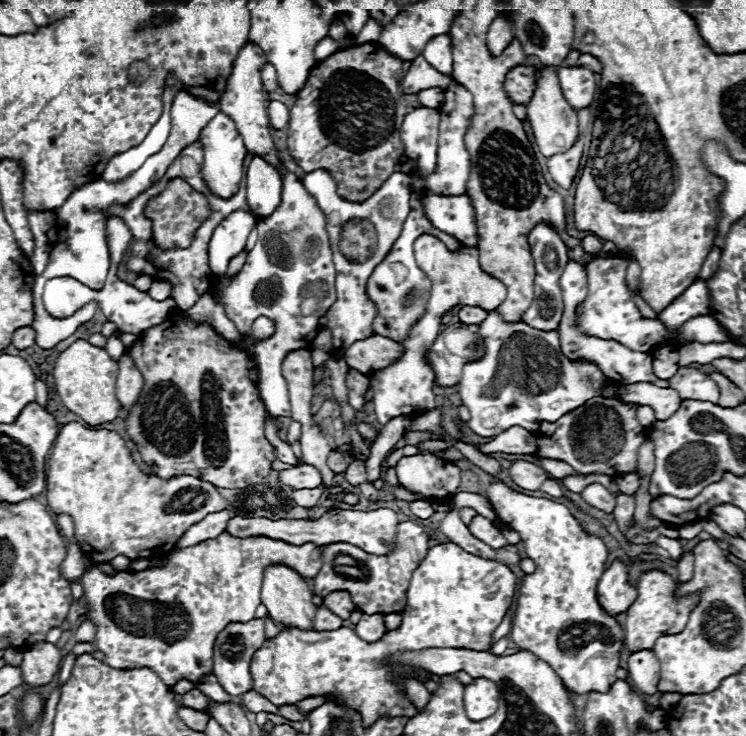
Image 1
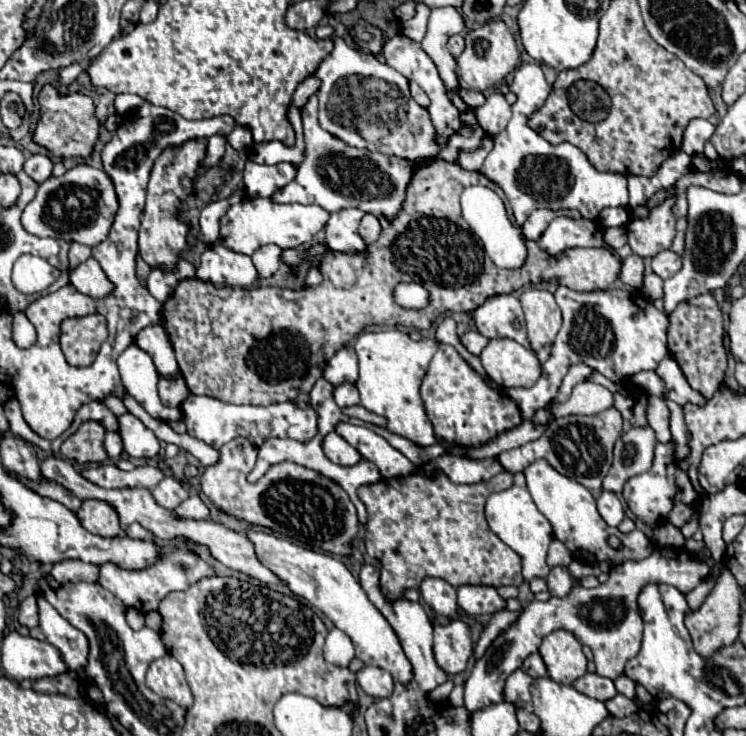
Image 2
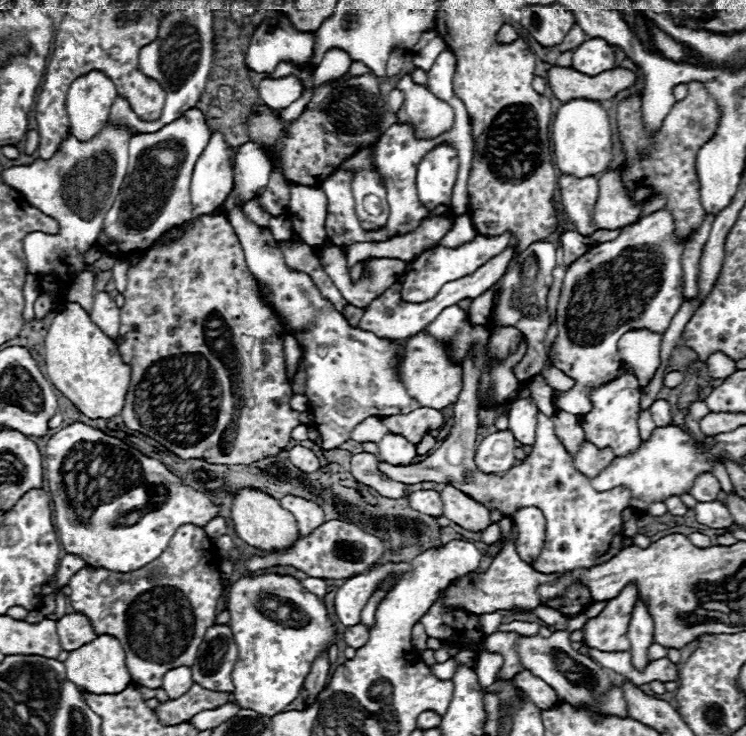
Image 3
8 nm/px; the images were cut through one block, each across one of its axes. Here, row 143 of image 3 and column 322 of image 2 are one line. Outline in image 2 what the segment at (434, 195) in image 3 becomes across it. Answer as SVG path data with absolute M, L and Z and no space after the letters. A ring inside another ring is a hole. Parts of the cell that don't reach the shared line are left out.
M330 432L326 438L324 438L324 454L334 462L334 464L340 464L340 466L354 466L362 460L362 456L358 454L356 448L352 448L344 438L340 438L336 432Z

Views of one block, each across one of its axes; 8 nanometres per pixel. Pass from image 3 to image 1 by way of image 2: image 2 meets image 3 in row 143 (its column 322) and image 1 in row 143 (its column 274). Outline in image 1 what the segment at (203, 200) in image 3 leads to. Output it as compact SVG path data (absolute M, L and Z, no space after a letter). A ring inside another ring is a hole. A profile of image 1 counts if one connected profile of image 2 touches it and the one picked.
M218 112L218 116L214 116L214 120L210 120L210 124L202 130L200 140L204 146L204 162L202 162L200 174L206 186L210 188L212 194L220 198L230 198L240 188L242 174L244 174L244 158L248 154L242 136L238 134L234 122L224 112Z

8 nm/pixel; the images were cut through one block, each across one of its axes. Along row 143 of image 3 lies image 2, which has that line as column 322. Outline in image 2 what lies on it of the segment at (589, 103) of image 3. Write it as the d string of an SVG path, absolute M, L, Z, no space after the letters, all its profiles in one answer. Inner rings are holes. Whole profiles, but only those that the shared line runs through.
M246 530L244 536L252 542L258 560L266 568L270 568L294 594L308 600L314 608L322 610L334 622L336 628L340 628L352 638L352 644L356 648L356 658L360 658L366 666L378 666L388 670L396 682L402 682L402 684L410 682L412 666L402 652L398 636L394 634L388 620L368 600L360 582L350 574L344 562L336 560L330 554L300 548L272 534Z

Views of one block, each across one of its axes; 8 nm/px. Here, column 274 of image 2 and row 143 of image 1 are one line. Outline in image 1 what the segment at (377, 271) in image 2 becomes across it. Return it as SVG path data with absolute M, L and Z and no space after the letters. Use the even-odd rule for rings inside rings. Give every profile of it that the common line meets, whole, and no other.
M362 44L348 50L340 50L328 56L326 60L318 62L310 70L310 76L302 90L296 94L296 102L290 110L288 122L290 156L306 172L318 168L328 170L336 182L338 194L344 200L364 202L366 198L370 198L384 184L384 180L396 170L396 164L404 154L400 126L404 116L408 114L408 104L404 100L400 80L402 80L402 62L394 60L394 56L390 56L376 44Z

